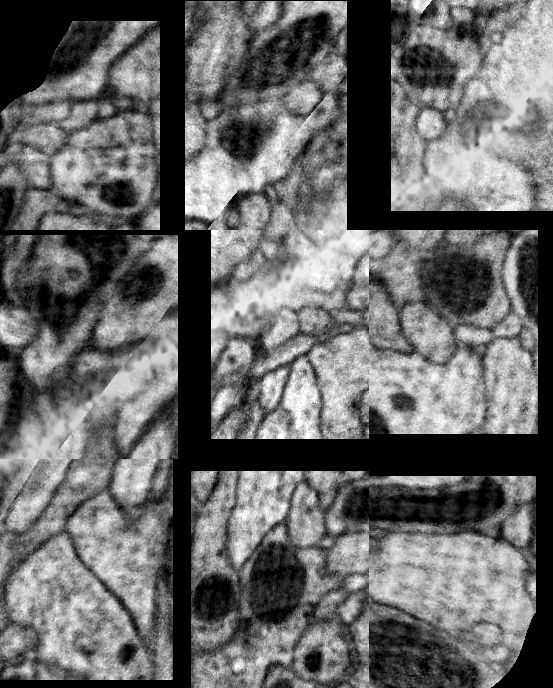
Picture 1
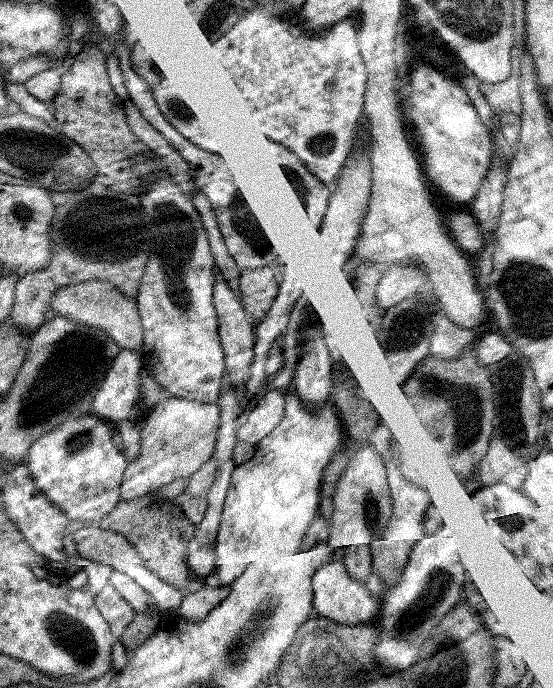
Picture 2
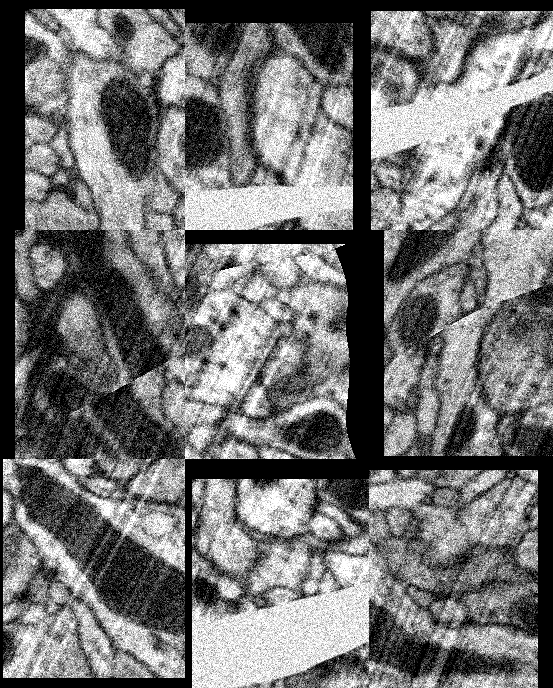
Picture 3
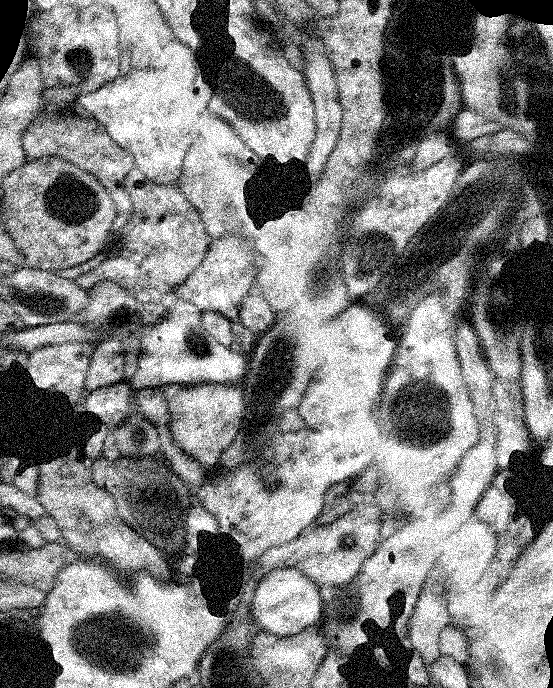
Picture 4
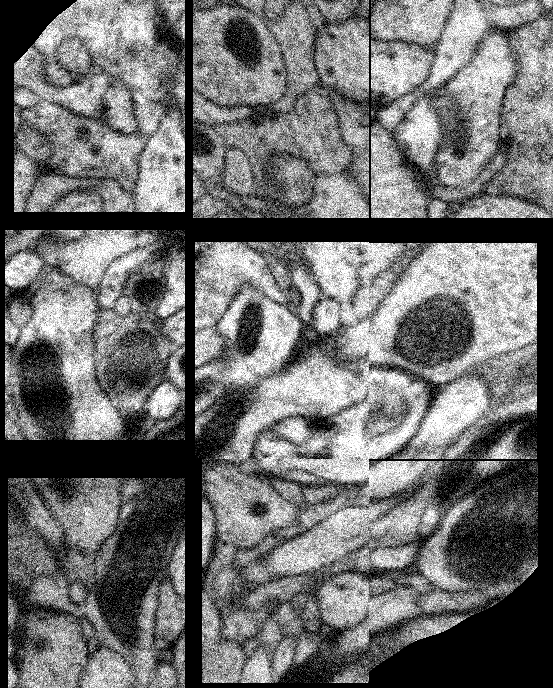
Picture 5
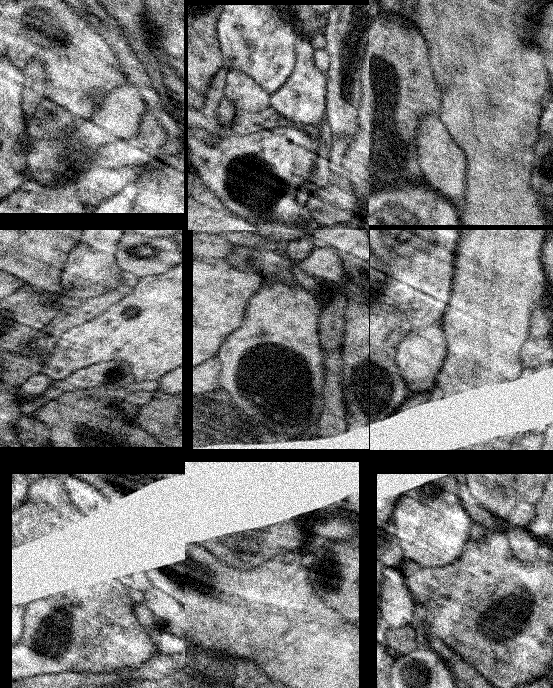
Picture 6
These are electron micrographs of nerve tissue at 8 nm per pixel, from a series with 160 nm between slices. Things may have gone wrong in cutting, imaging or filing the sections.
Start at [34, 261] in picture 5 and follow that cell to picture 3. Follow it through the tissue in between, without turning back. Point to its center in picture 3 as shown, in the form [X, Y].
[405, 494]

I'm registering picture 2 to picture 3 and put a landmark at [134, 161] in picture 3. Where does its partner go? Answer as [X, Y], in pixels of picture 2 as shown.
[431, 679]

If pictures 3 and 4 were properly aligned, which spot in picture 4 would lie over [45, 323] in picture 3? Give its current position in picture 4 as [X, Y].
[439, 194]

